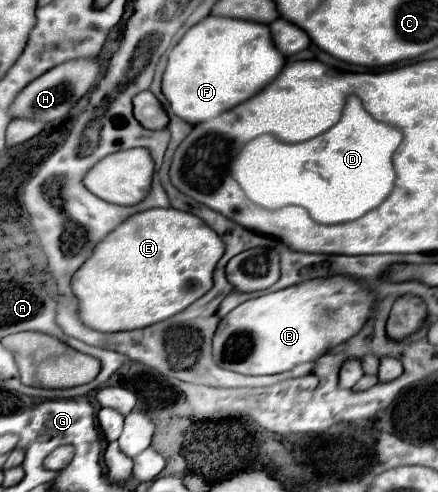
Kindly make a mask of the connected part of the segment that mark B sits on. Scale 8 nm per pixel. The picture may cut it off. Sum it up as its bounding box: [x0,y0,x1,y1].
[213,276,373,374]

